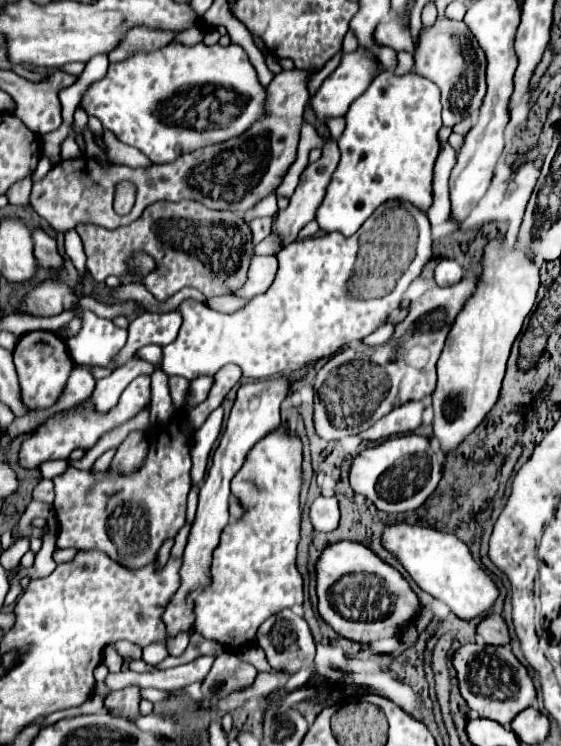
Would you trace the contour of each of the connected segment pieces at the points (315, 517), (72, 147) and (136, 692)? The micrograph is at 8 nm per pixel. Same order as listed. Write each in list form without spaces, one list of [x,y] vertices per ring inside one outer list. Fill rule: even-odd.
[[[318,496],[310,508],[310,518],[314,524],[314,530],[318,532],[332,532],[338,528],[340,522],[340,506],[336,496]]]
[[[70,134],[70,136],[62,142],[62,158],[68,160],[68,158],[80,158],[80,156],[84,156],[84,154],[82,154],[80,146],[76,144],[76,140],[74,140],[72,134]]]
[[[126,686],[124,690],[110,692],[108,698],[104,700],[104,706],[110,710],[118,710],[120,716],[134,720],[138,716],[138,706],[140,706],[140,686]]]

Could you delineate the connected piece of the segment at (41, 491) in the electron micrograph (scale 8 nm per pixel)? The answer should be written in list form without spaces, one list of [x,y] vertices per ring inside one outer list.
[[[42,478],[32,492],[34,500],[52,504],[55,498],[52,480]]]

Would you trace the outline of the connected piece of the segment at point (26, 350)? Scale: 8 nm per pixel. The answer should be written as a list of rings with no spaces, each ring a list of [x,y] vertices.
[[[36,330],[28,332],[20,338],[20,342],[14,348],[14,364],[20,378],[22,388],[22,400],[32,408],[46,408],[54,406],[54,402],[62,396],[62,390],[66,388],[66,378],[70,376],[70,370],[74,362],[70,362],[66,344],[62,338],[58,338],[54,332]]]

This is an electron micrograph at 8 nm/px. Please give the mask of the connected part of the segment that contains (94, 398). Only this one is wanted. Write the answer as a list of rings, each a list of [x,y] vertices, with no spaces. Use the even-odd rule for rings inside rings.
[[[130,360],[120,370],[114,370],[110,376],[96,380],[96,388],[90,396],[90,402],[98,414],[106,414],[110,408],[114,408],[120,400],[120,394],[124,388],[138,376],[138,374],[152,374],[154,368],[148,362],[142,360]]]

